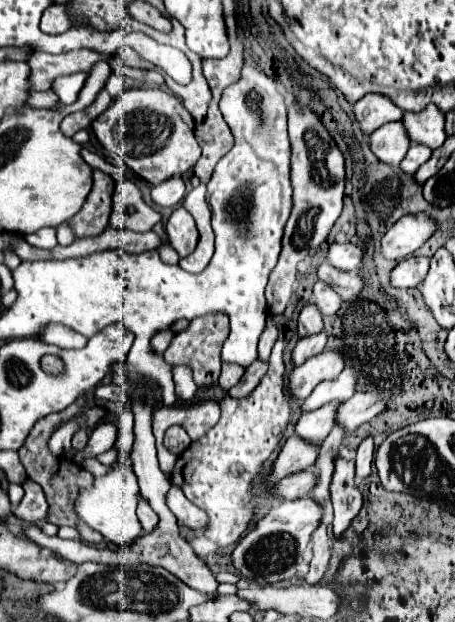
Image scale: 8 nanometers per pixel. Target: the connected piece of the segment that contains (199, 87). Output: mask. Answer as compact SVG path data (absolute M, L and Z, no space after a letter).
M174 21L174 31L170 31L170 35L160 33L160 37L164 37L164 43L170 41L170 45L180 47L192 63L192 81L190 81L190 85L178 85L178 91L174 91L174 93L180 93L180 97L184 101L184 107L192 113L194 121L202 123L202 119L206 117L206 109L212 101L212 93L210 93L210 87L208 87L208 83L202 75L202 59L182 43L182 37L178 37L178 29L182 29L182 25L178 21Z

